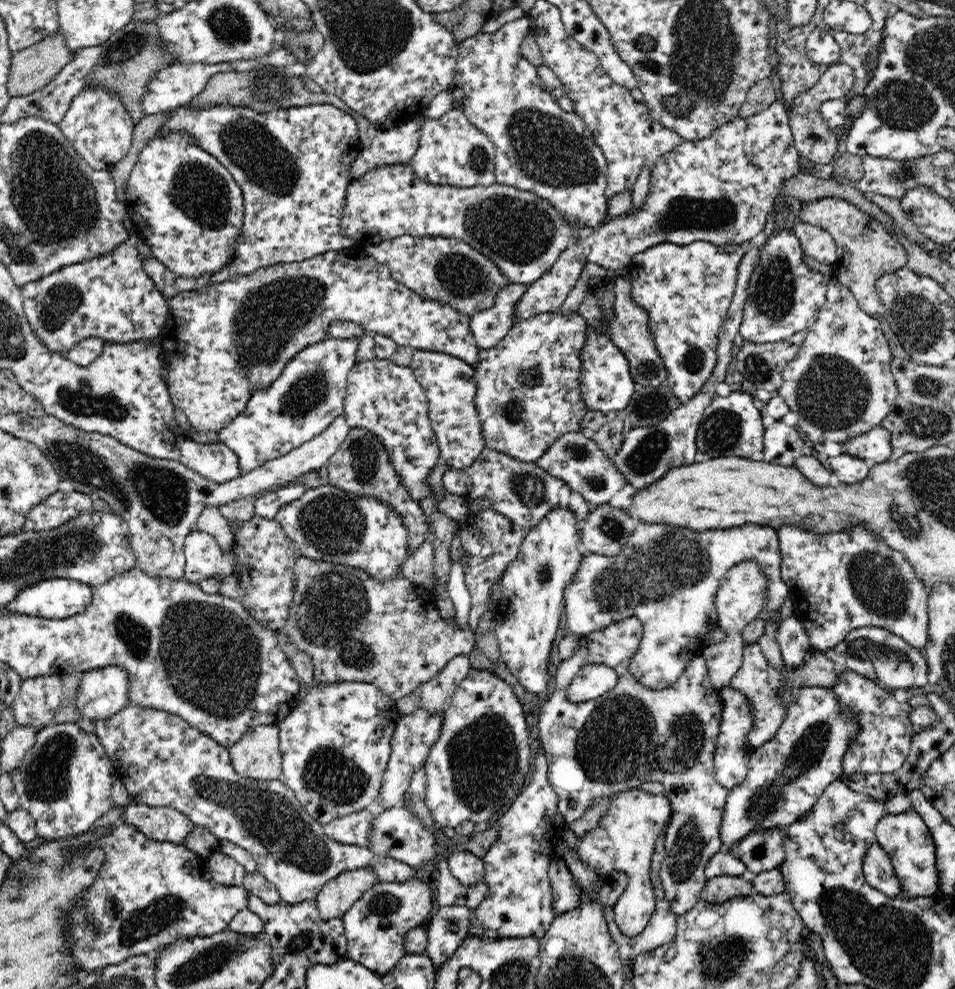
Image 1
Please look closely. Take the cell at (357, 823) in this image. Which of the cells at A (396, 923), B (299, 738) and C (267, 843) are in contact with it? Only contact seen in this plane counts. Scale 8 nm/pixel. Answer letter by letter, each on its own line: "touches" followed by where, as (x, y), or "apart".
A: apart
B: touches (343, 815)
C: touches (342, 843)

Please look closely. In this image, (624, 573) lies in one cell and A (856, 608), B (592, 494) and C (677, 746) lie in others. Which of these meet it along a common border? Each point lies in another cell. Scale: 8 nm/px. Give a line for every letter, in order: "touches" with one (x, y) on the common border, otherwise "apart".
A: touches (780, 563)
B: apart
C: touches (636, 650)

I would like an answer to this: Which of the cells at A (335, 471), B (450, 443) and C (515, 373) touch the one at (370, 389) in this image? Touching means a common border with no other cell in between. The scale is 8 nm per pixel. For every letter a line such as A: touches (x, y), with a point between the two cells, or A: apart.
A: touches (390, 459)
B: touches (427, 409)
C: apart

